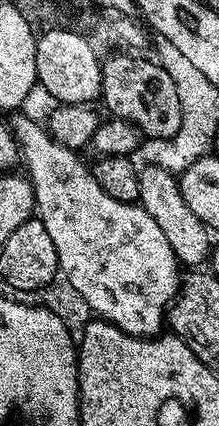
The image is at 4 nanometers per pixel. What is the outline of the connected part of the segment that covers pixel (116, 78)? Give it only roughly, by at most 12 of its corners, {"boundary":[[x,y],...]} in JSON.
{"boundary":[[135,53],[102,60],[101,103],[140,136],[171,139],[180,100]]}

